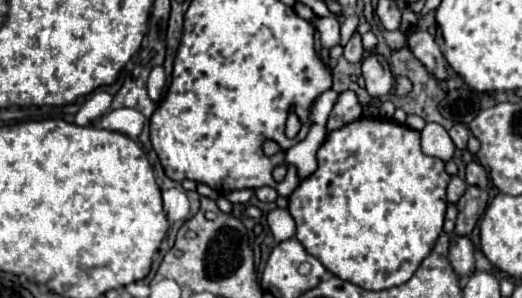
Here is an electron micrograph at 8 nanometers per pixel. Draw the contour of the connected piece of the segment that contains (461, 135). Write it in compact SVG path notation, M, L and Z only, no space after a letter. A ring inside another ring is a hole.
M454 124L454 126L450 128L450 138L452 138L452 142L456 144L456 148L466 148L468 136L470 136L470 130L468 130L464 124Z

